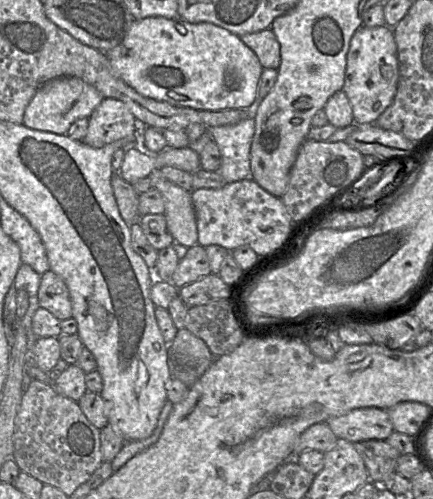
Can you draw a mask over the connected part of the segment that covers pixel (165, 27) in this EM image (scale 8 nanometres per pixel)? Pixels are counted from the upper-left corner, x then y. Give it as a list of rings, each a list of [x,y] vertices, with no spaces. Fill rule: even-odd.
[[[151,16],[134,20],[122,42],[105,52],[114,73],[126,84],[134,88],[141,95],[158,101],[168,102],[171,105],[189,107],[200,110],[247,109],[257,99],[258,83],[263,67],[256,54],[243,43],[240,36],[210,22],[191,23],[179,18],[165,18]]]

